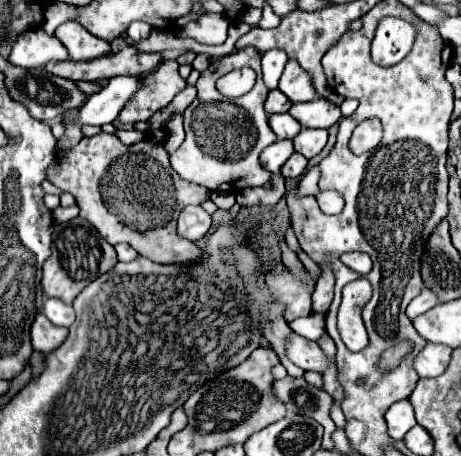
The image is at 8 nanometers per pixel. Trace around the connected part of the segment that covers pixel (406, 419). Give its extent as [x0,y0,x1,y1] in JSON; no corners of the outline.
[386,400,416,440]

